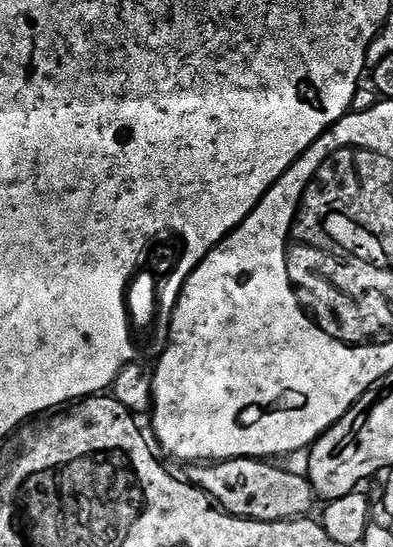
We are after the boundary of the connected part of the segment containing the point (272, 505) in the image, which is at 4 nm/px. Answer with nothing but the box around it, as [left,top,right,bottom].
[185,459,316,521]

